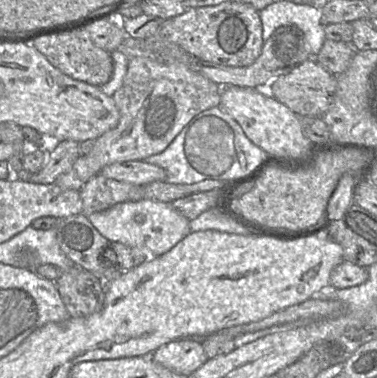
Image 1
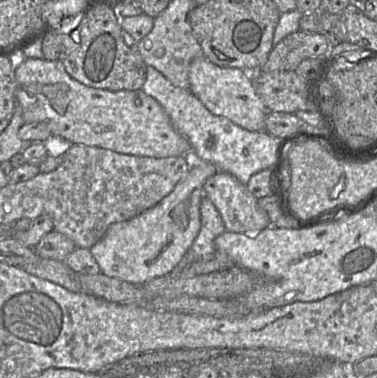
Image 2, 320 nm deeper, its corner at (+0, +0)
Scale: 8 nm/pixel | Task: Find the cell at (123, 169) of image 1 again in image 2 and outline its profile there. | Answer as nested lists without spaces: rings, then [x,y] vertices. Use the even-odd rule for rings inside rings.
[[[218,171],[207,178],[203,184],[203,196],[211,200],[218,210],[226,231],[247,235],[257,234],[271,224],[267,213],[259,207],[258,198],[230,173]]]

